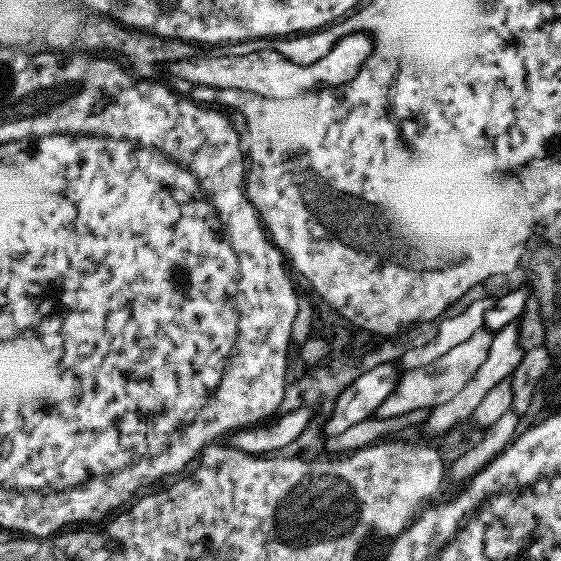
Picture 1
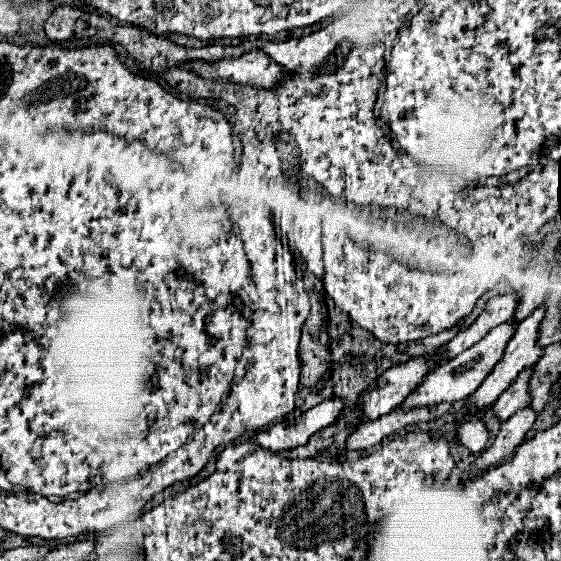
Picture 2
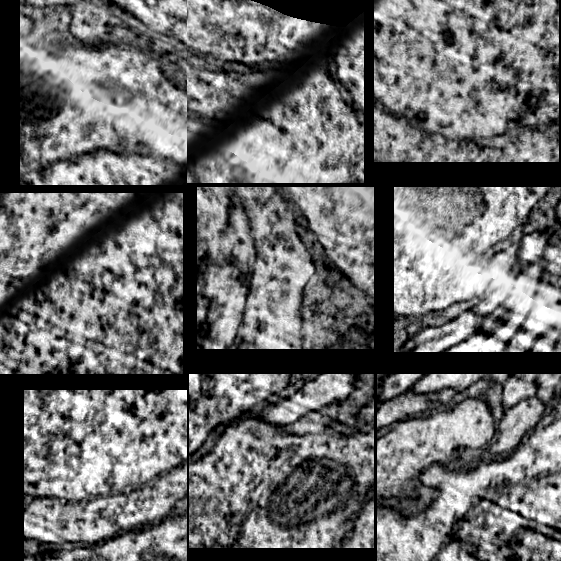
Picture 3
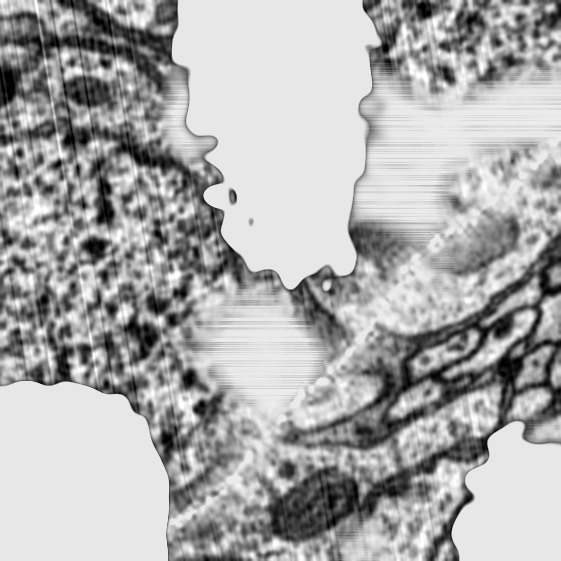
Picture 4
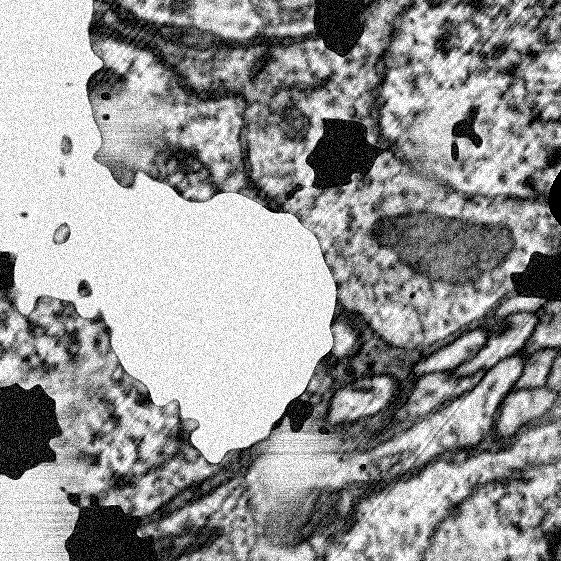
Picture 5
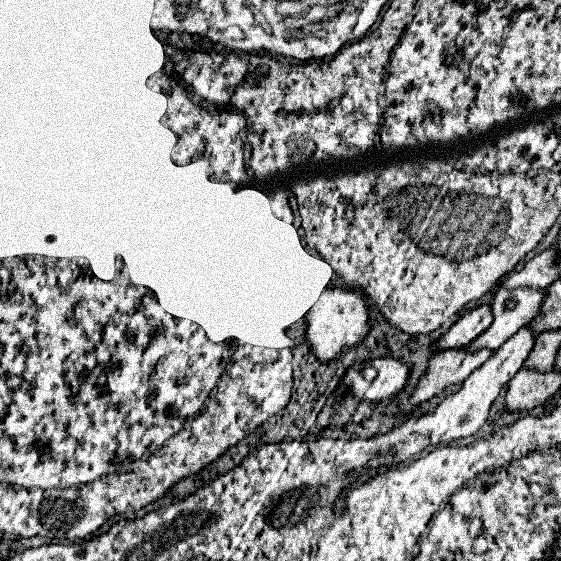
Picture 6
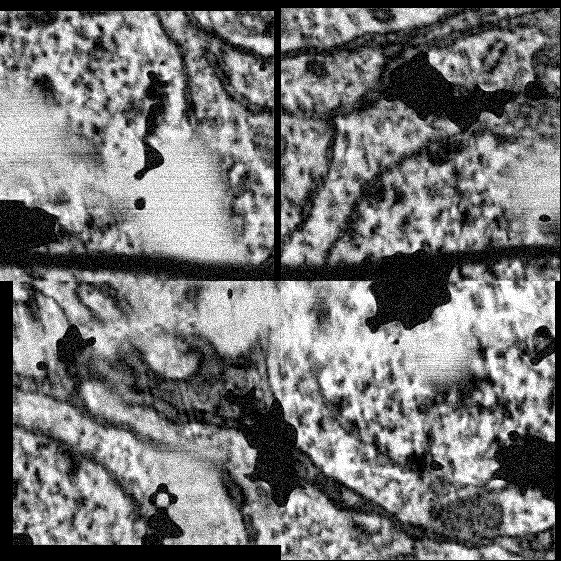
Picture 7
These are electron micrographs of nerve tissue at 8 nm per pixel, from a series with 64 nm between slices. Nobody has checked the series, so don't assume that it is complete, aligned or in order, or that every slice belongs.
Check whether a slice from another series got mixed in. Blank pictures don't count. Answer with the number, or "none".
none

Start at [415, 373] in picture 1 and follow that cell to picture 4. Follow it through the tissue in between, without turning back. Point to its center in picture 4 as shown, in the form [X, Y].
[497, 343]

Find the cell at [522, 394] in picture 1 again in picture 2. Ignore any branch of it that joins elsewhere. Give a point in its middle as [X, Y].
[556, 357]

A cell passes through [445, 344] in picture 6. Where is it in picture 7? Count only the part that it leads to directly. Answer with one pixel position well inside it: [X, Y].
[94, 298]

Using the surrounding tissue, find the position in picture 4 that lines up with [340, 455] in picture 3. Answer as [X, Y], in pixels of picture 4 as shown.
[348, 467]

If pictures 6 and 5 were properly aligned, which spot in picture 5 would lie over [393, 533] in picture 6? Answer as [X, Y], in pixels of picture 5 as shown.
[395, 542]

